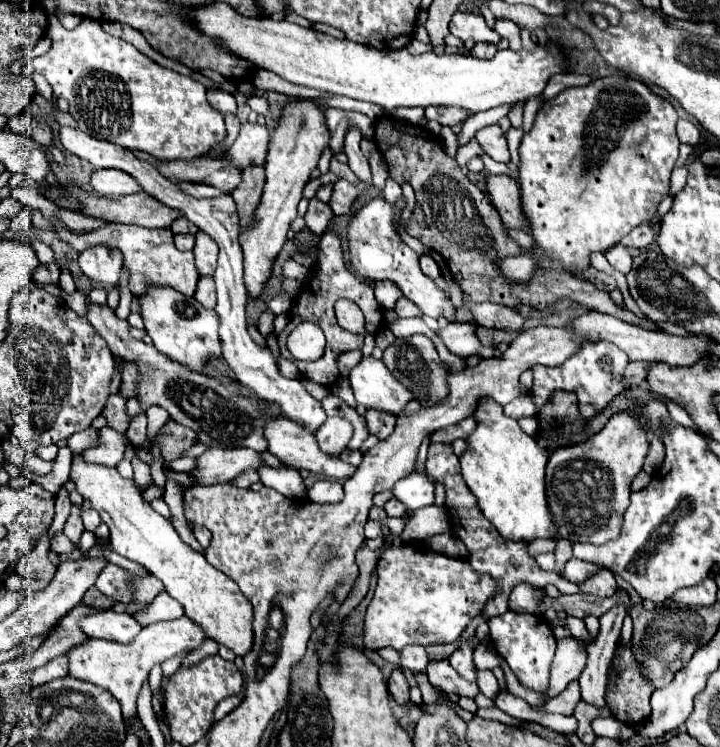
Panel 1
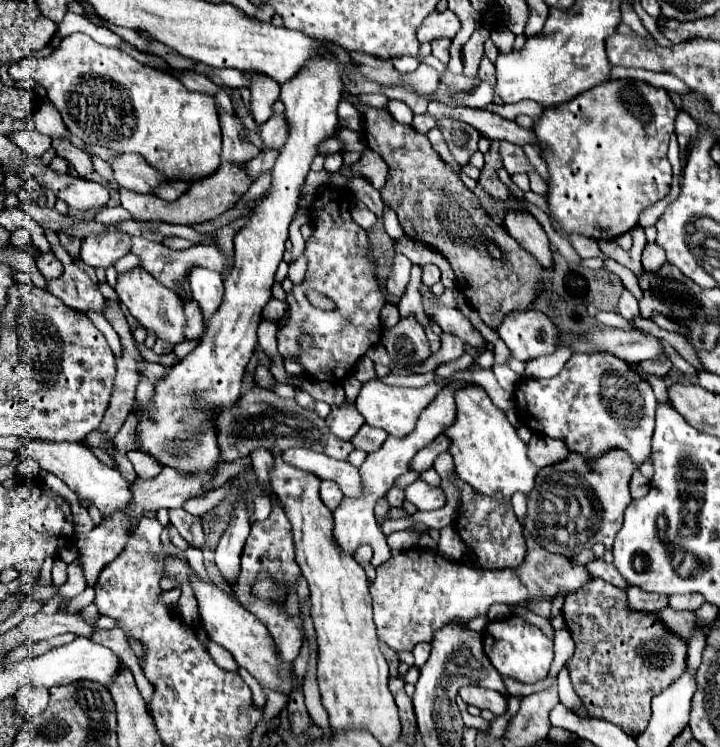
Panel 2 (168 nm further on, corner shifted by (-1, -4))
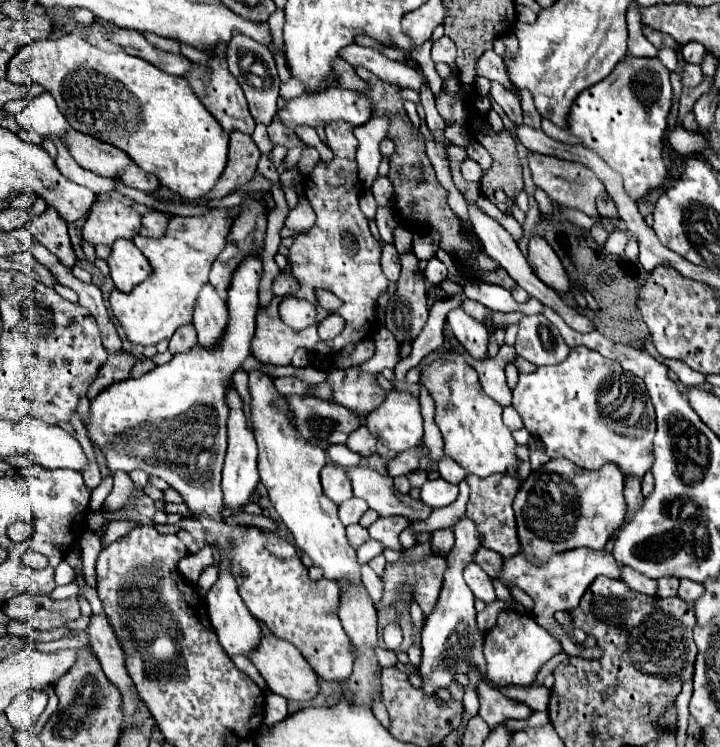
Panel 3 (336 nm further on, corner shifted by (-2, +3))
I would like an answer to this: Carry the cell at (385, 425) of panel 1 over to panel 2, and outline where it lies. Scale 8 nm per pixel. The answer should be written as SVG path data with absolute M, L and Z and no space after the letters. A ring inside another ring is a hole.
M365 423L359 429L359 433L351 439L351 443L355 445L355 449L363 449L363 451L371 453L371 451L379 449L385 439L387 439L387 433L383 429L377 429L377 427L371 427Z

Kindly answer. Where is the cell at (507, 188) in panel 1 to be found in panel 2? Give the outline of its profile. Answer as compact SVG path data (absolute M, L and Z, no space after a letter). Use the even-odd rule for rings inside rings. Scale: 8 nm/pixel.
M509 209L505 213L505 229L509 235L523 245L523 249L531 251L537 261L543 261L547 269L553 267L553 257L549 251L549 239L539 225L539 221L525 209Z

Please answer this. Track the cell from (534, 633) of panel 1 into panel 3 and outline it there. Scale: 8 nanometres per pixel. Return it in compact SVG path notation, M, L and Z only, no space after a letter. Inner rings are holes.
M508 608L498 616L496 626L490 632L486 632L484 638L486 680L498 688L532 686L540 668L558 652L562 652L560 642L554 636L550 636L544 628L540 628L530 614L522 614Z

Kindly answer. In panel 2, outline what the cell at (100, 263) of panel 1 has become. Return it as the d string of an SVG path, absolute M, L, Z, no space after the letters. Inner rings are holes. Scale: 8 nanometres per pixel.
M111 227L107 233L89 235L81 243L81 259L89 267L107 269L107 267L115 265L123 255L129 253L129 249L131 249L129 243L131 243L131 239L127 233L121 233L115 227Z

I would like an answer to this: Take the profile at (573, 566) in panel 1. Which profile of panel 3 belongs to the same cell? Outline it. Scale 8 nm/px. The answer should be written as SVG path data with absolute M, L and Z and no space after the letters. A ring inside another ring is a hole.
M622 566L622 578L620 578L626 586L630 586L632 590L646 594L646 596L656 596L658 594L658 584L656 580L632 570L630 566Z

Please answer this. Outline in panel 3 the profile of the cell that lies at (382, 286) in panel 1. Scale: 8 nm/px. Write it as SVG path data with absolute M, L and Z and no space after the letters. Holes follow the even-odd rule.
M382 244L382 272L390 282L396 282L400 276L400 256L394 248L394 244Z

